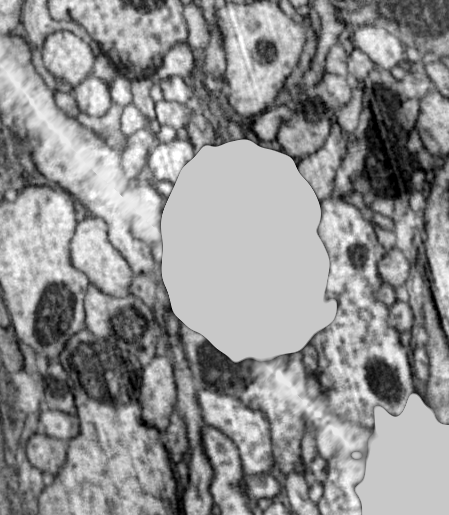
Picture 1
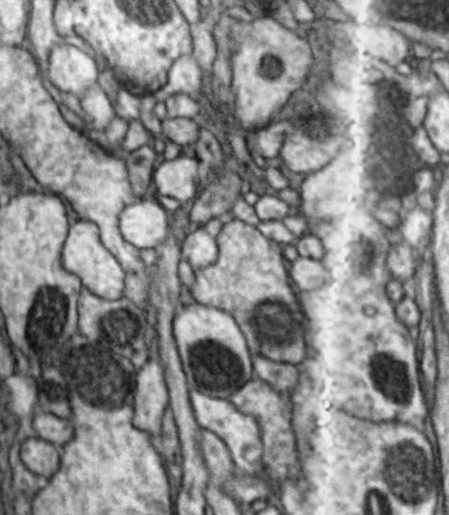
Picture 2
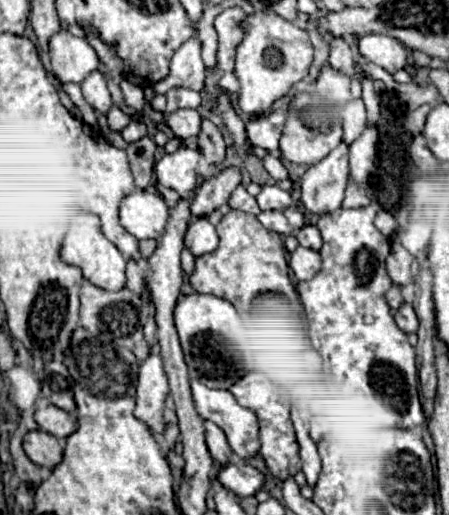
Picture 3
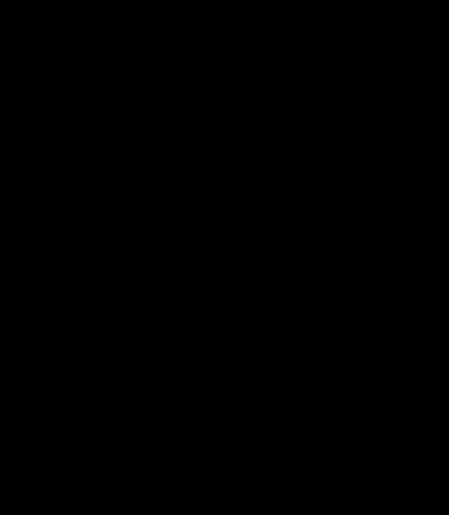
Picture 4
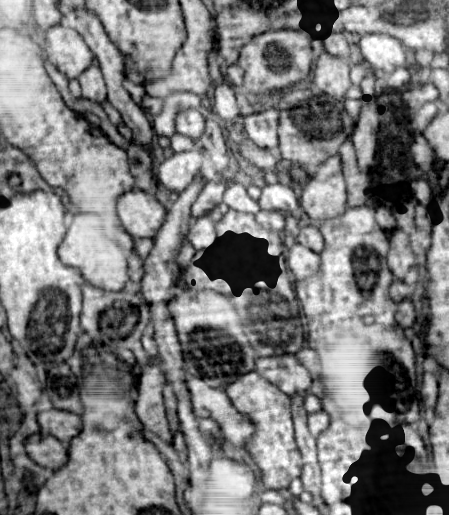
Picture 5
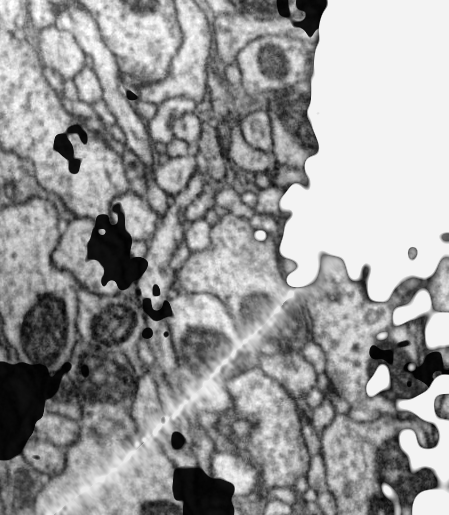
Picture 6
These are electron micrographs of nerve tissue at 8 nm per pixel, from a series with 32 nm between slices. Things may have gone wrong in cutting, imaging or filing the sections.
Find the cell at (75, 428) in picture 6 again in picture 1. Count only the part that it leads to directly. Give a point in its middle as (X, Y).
(63, 426)

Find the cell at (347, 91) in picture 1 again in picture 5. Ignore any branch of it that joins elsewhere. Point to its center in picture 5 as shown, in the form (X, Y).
(333, 75)

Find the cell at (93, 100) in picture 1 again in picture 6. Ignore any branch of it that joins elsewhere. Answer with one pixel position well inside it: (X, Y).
(90, 90)

